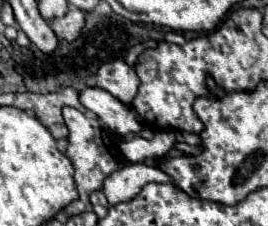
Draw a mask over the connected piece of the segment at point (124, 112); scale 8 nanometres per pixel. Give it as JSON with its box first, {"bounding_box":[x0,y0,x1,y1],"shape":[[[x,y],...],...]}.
{"bounding_box":[80,89,144,135],"shape":[[[84,89],[80,93],[80,103],[90,109],[92,113],[96,113],[96,117],[112,131],[112,133],[120,133],[120,135],[136,135],[144,129],[140,115],[130,107],[126,107],[122,101],[114,99],[108,91],[104,89]]]}

